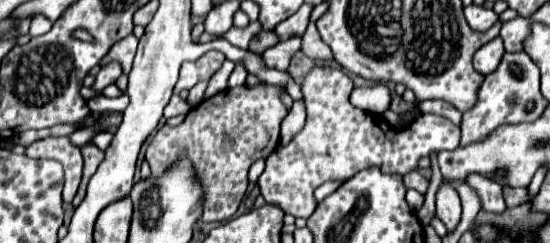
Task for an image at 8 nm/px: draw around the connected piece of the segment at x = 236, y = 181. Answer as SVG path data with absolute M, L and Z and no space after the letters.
M267 82L229 88L191 108L183 124L175 128L165 124L157 130L145 154L153 176L165 174L165 170L181 158L191 160L195 178L203 188L201 220L229 220L245 198L251 164L259 158L267 158L279 146L279 128L287 116L287 108L281 100L285 92L287 90L283 86L273 86Z

